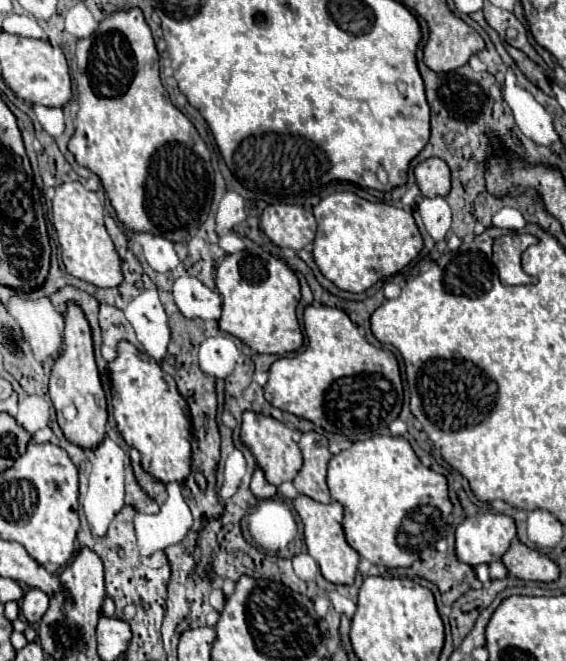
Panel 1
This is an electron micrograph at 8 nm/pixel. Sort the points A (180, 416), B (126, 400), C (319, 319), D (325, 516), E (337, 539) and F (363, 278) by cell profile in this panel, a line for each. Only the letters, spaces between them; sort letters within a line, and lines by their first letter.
A B
C
D E
F

